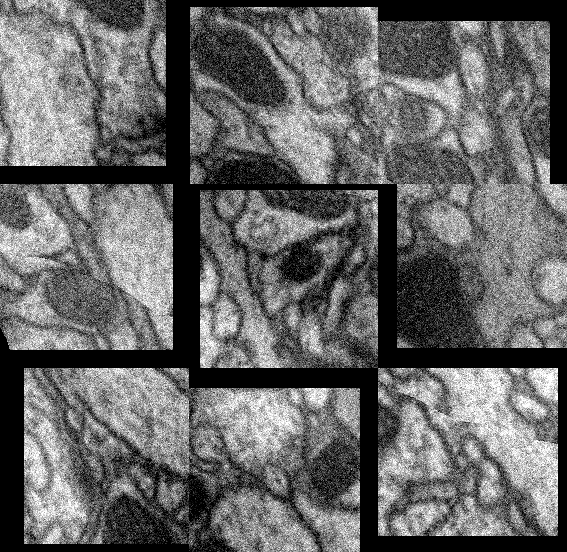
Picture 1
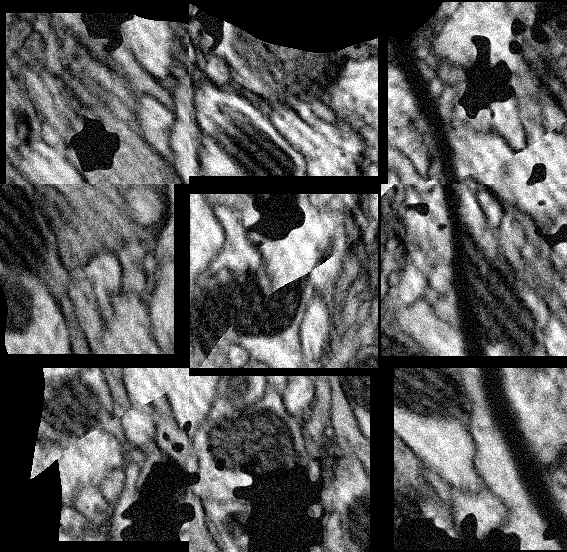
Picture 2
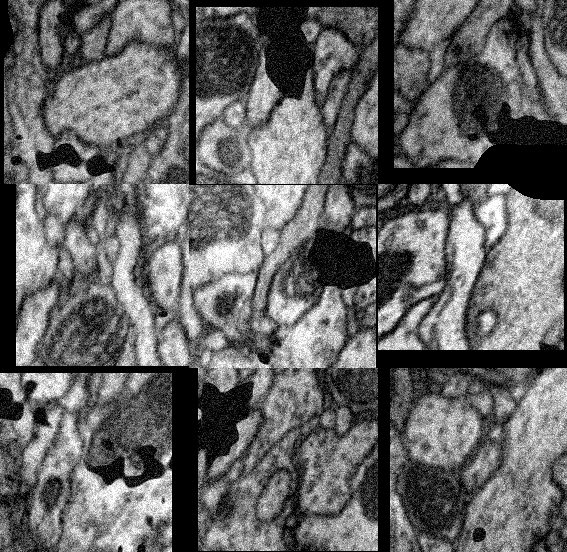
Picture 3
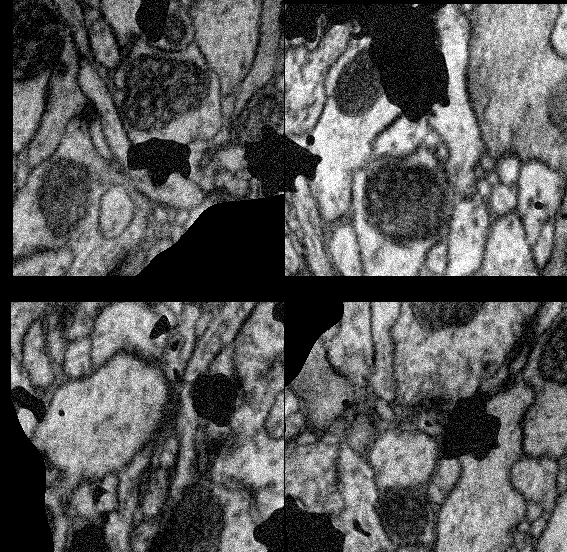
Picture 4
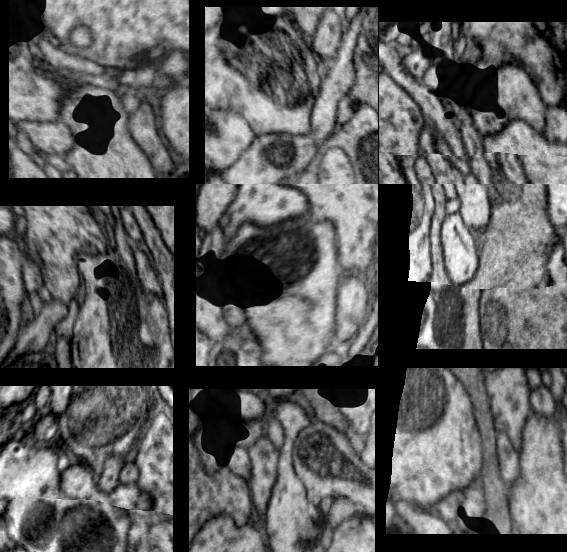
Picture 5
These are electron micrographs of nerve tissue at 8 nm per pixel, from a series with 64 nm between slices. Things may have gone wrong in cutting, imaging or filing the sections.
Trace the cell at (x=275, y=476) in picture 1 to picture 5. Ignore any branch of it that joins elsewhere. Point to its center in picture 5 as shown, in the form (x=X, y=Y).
(x=238, y=461)

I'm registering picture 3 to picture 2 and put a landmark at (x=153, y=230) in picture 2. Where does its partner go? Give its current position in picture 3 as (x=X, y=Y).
(x=475, y=341)

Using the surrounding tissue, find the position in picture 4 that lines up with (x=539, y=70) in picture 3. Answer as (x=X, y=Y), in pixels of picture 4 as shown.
(x=121, y=152)

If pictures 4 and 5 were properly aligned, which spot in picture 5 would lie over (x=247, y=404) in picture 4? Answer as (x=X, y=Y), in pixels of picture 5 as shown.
(x=448, y=163)

